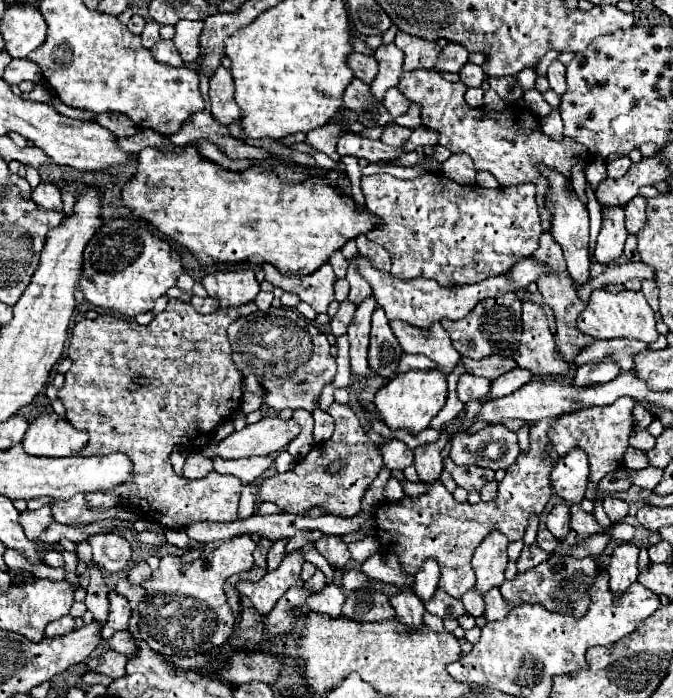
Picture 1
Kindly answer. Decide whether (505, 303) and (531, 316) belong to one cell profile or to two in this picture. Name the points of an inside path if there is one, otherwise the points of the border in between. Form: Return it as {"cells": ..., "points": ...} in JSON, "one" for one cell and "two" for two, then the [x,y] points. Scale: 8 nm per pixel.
{"cells":"two","points":[[513,357],[514,354],[518,351],[518,348],[520,347],[521,335],[523,330],[521,319],[522,302]]}

